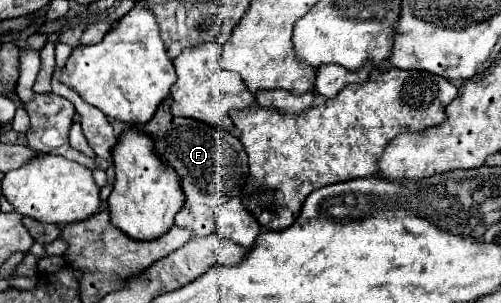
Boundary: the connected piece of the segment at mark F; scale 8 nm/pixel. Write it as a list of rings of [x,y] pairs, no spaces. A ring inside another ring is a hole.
[[[166,100],[158,106],[150,122],[136,126],[142,134],[150,136],[154,142],[156,156],[180,178],[186,204],[174,218],[174,226],[190,228],[198,236],[208,236],[214,232],[214,212],[220,204],[228,202],[242,192],[248,178],[248,154],[242,142],[232,132],[220,132],[198,120],[178,120],[170,112]]]

